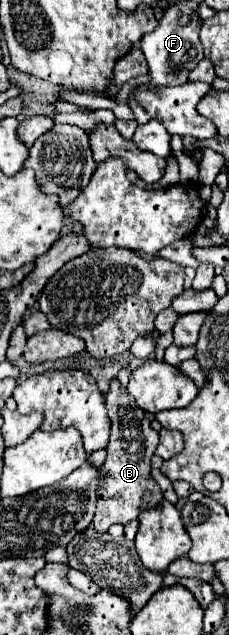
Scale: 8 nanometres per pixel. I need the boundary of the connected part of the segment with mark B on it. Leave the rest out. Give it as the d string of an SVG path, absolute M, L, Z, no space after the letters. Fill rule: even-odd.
M111 381L111 389L105 395L105 405L107 405L107 413L111 419L111 437L109 437L109 445L107 445L107 459L103 463L103 475L107 473L107 481L103 479L103 491L99 491L99 499L97 499L97 511L93 517L93 527L97 533L105 533L113 523L129 523L133 519L139 517L139 513L143 509L151 509L157 507L163 501L163 493L157 487L157 483L151 477L151 457L155 453L155 447L159 443L159 433L149 425L149 421L145 419L145 411L137 407L137 403L119 387L119 381Z

